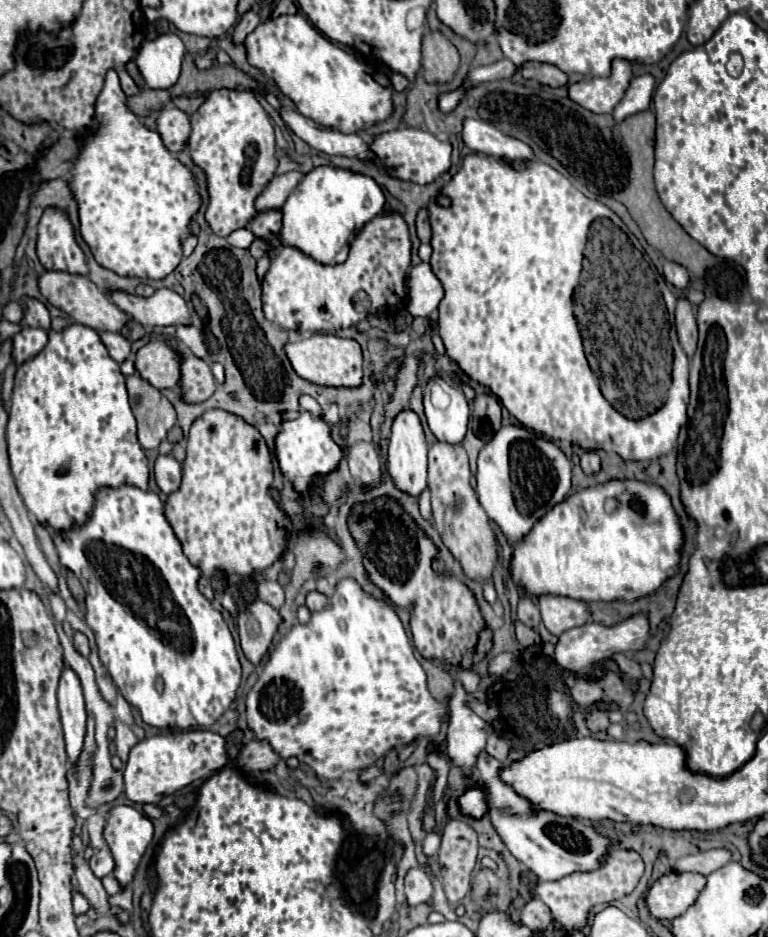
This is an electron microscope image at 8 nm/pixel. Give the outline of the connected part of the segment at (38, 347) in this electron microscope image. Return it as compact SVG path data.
M24 327L12 337L12 359L22 365L36 357L48 343L48 333L40 327Z

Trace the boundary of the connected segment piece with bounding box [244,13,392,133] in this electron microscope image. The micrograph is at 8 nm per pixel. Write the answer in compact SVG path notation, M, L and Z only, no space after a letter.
M280 15L266 19L260 23L244 41L246 47L246 57L248 63L262 73L266 73L278 87L280 91L290 97L296 105L296 109L304 115L310 117L312 121L324 125L324 127L334 127L344 133L356 133L358 129L370 127L378 121L384 121L392 113L392 89L390 89L390 79L376 71L374 67L358 61L356 57L348 55L344 49L340 49L336 43L328 41L304 15Z

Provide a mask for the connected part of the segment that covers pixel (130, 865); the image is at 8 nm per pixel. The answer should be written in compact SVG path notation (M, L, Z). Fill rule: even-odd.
M116 805L108 811L108 819L106 819L106 827L104 827L104 839L112 851L112 857L114 857L114 877L118 879L118 883L122 885L122 889L130 887L132 885L132 879L136 875L136 869L138 869L138 863L148 847L148 843L152 841L152 833L154 833L154 827L150 823L150 819L136 811L134 807L128 807L128 805Z

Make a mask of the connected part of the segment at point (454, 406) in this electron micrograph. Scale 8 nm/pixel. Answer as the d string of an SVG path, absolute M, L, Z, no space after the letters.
M432 379L432 381L440 383L440 387L448 393L450 403L446 409L436 409L432 405L432 389L430 389L432 383L428 383L428 387L424 389L424 409L426 409L430 431L438 441L460 445L468 431L468 419L470 419L468 401L458 387L452 387L442 379Z

